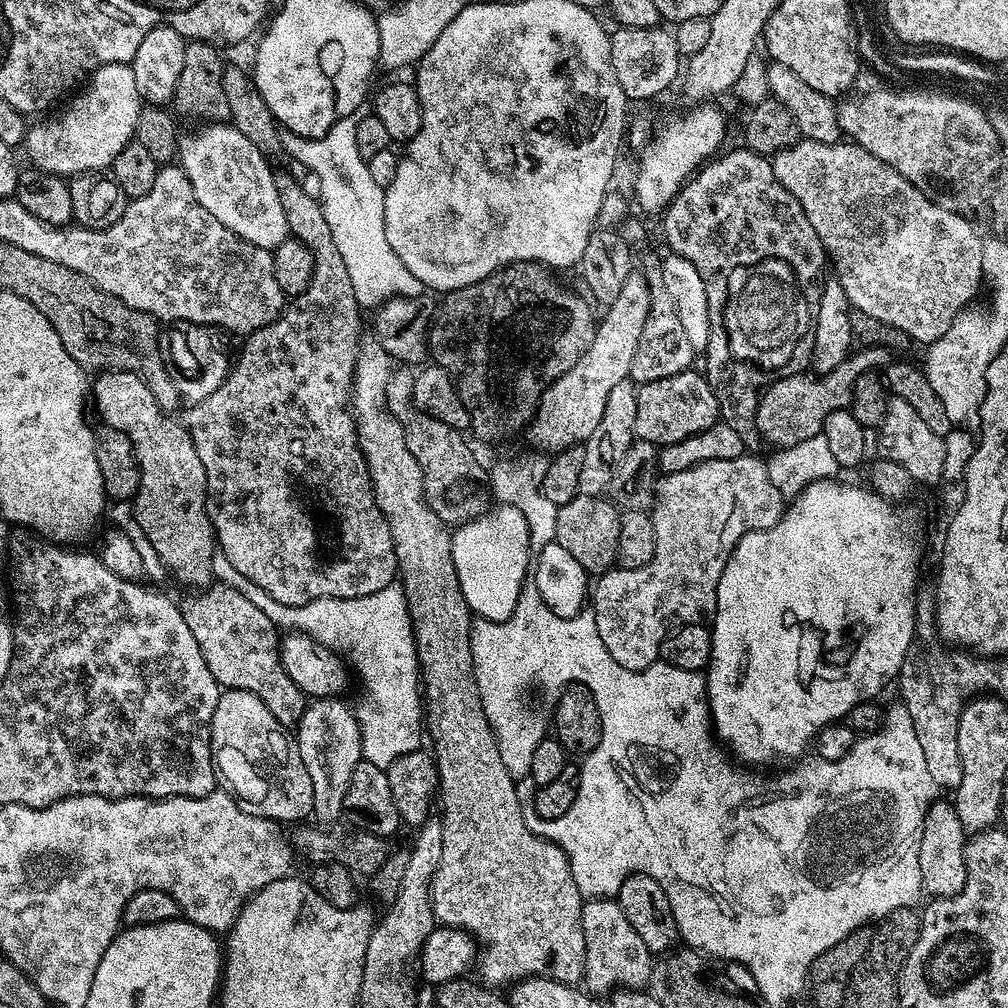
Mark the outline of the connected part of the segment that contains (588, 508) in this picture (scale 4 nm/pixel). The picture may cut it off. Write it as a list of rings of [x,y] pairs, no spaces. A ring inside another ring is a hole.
[[[576,496],[558,507],[558,530],[555,541],[584,567],[586,572],[599,578],[612,571],[618,554],[621,509],[604,496]]]

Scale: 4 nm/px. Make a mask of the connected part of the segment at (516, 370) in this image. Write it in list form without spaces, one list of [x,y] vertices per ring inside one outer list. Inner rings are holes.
[[[510,264],[470,286],[455,288],[453,292],[447,293],[439,301],[435,316],[432,317],[427,332],[431,359],[438,367],[445,368],[456,383],[466,410],[470,410],[471,431],[476,432],[480,440],[508,440],[519,432],[521,435],[531,424],[545,388],[562,378],[562,374],[566,374],[566,370],[570,370],[570,366],[574,366],[592,345],[598,323],[597,317],[592,317],[593,305],[583,295],[580,297],[566,285],[559,284],[551,275],[555,276],[543,264]],[[482,298],[486,312],[476,314],[468,322],[468,314],[476,312],[474,308]]]

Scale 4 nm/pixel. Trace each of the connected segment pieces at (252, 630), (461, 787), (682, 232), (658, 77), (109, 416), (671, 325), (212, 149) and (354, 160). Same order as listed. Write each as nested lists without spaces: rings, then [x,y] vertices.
[[[219,582],[205,587],[199,594],[192,594],[188,601],[183,601],[182,611],[186,618],[186,626],[190,626],[190,634],[194,634],[194,642],[198,642],[198,650],[202,650],[202,658],[206,658],[206,666],[210,666],[210,674],[220,683],[221,689],[246,690],[262,700],[266,710],[278,718],[278,722],[286,729],[295,729],[300,723],[302,714],[306,707],[306,697],[294,682],[290,682],[290,674],[280,661],[280,650],[278,647],[277,625],[273,624],[246,594],[240,592],[239,587],[227,588]]]
[[[372,334],[365,335],[360,342],[358,358],[352,375],[350,411],[352,421],[356,424],[356,436],[360,439],[360,449],[364,454],[364,460],[368,463],[368,472],[372,478],[372,489],[376,495],[376,504],[382,510],[382,514],[390,526],[392,549],[396,552],[398,580],[404,590],[408,612],[412,615],[412,632],[416,636],[416,659],[420,661],[420,674],[422,677],[422,708],[426,713],[426,728],[428,724],[428,732],[432,735],[433,749],[431,748],[431,751],[434,753],[438,777],[438,819],[442,822],[442,858],[438,858],[438,870],[434,870],[434,878],[432,879],[432,909],[441,925],[448,925],[449,928],[462,928],[471,933],[478,941],[478,967],[480,966],[481,976],[479,979],[485,985],[505,984],[505,986],[511,986],[518,980],[524,980],[527,976],[545,976],[563,984],[575,985],[583,977],[584,959],[586,958],[586,938],[582,934],[584,900],[574,882],[574,874],[570,870],[570,862],[566,858],[566,854],[553,840],[540,837],[536,828],[526,826],[526,818],[522,814],[522,806],[518,802],[518,794],[516,793],[516,780],[514,775],[512,776],[511,770],[508,769],[511,768],[509,761],[504,760],[498,750],[496,732],[492,729],[492,724],[488,720],[489,709],[482,706],[482,698],[478,694],[478,682],[474,678],[474,666],[472,665],[472,621],[474,613],[468,607],[466,598],[463,597],[458,573],[454,568],[454,557],[451,553],[453,533],[427,505],[426,498],[423,496],[422,470],[419,469],[418,462],[415,461],[413,454],[410,454],[409,447],[406,446],[406,441],[403,438],[403,426],[387,409],[386,384],[390,381],[393,369],[394,360],[388,356],[376,337]]]
[[[743,146],[722,155],[709,159],[663,209],[664,240],[675,255],[694,262],[694,270],[702,274],[706,306],[710,310],[710,338],[706,349],[708,385],[720,403],[720,420],[742,437],[749,453],[756,454],[762,445],[756,411],[770,376],[767,371],[736,359],[730,350],[728,331],[724,328],[728,276],[734,269],[760,260],[784,260],[796,272],[800,291],[807,296],[809,305],[816,306],[826,279],[826,253],[818,234],[814,234],[814,226],[810,226],[810,218],[806,218],[806,210],[798,206],[798,198],[774,178],[769,157]]]
[[[664,26],[646,30],[617,27],[611,33],[610,66],[614,66],[614,78],[618,78],[618,86],[622,86],[622,94],[629,102],[662,95],[675,82],[676,75],[677,80],[681,75],[682,57],[673,33],[666,29]]]
[[[102,372],[99,373],[91,381],[90,384],[91,399],[96,399],[96,412],[101,417],[99,418],[103,423],[114,426],[114,430],[122,430],[122,434],[126,434],[126,438],[130,438],[130,442],[134,446],[134,454],[136,461],[140,467],[140,485],[134,497],[134,511],[136,514],[136,521],[138,526],[142,526],[142,534],[146,534],[146,538],[150,538],[150,542],[154,546],[154,550],[158,550],[158,554],[162,558],[165,569],[170,570],[170,576],[177,580],[180,584],[185,584],[186,587],[192,588],[188,590],[200,590],[205,586],[213,583],[212,577],[212,551],[217,551],[218,545],[216,537],[212,530],[212,523],[208,517],[208,509],[206,507],[208,502],[208,487],[206,486],[206,470],[202,466],[201,460],[198,459],[198,450],[194,446],[191,434],[188,433],[187,427],[183,423],[180,424],[171,415],[160,411],[158,402],[154,402],[154,394],[150,394],[150,386],[146,386],[146,382],[142,382],[142,378],[138,378],[138,374],[133,372]]]
[[[639,253],[638,268],[644,273],[650,290],[650,314],[646,314],[646,326],[642,326],[642,338],[638,338],[638,347],[634,349],[634,359],[630,361],[628,379],[639,386],[646,382],[658,382],[658,378],[670,378],[670,374],[687,372],[693,367],[694,353],[690,341],[686,338],[682,321],[678,318],[678,310],[674,310],[674,298],[666,290],[666,282],[662,282],[661,253]]]
[[[207,123],[198,129],[177,139],[177,159],[194,190],[195,200],[203,209],[210,211],[218,222],[232,233],[238,234],[244,241],[259,248],[273,251],[289,236],[289,224],[283,213],[282,202],[278,199],[275,171],[271,169],[269,159],[258,150],[248,137],[229,123]]]
[[[360,110],[346,114],[346,118],[339,120],[329,132],[317,140],[307,140],[287,130],[280,132],[280,138],[283,151],[287,155],[292,155],[302,167],[309,168],[320,179],[318,199],[326,214],[326,223],[330,226],[334,243],[338,245],[342,259],[346,261],[346,271],[350,273],[350,282],[354,285],[354,298],[360,303],[361,309],[376,310],[384,301],[394,296],[420,295],[422,286],[418,278],[414,278],[414,274],[406,270],[402,258],[394,254],[394,249],[390,247],[390,242],[386,238],[384,189],[379,188],[374,182],[374,177],[370,175],[368,169],[368,162],[362,158],[362,154],[358,154],[358,146],[354,139],[354,134],[358,130],[358,122],[362,122],[364,115],[365,113]]]

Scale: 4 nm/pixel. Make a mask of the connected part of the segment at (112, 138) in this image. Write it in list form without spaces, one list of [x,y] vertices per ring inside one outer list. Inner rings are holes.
[[[108,63],[106,66],[96,69],[76,95],[78,96],[65,108],[62,114],[34,127],[31,125],[27,129],[24,149],[26,148],[33,167],[65,178],[80,175],[83,172],[100,172],[111,167],[114,158],[122,152],[128,143],[133,141],[143,103],[136,87],[131,65]]]

